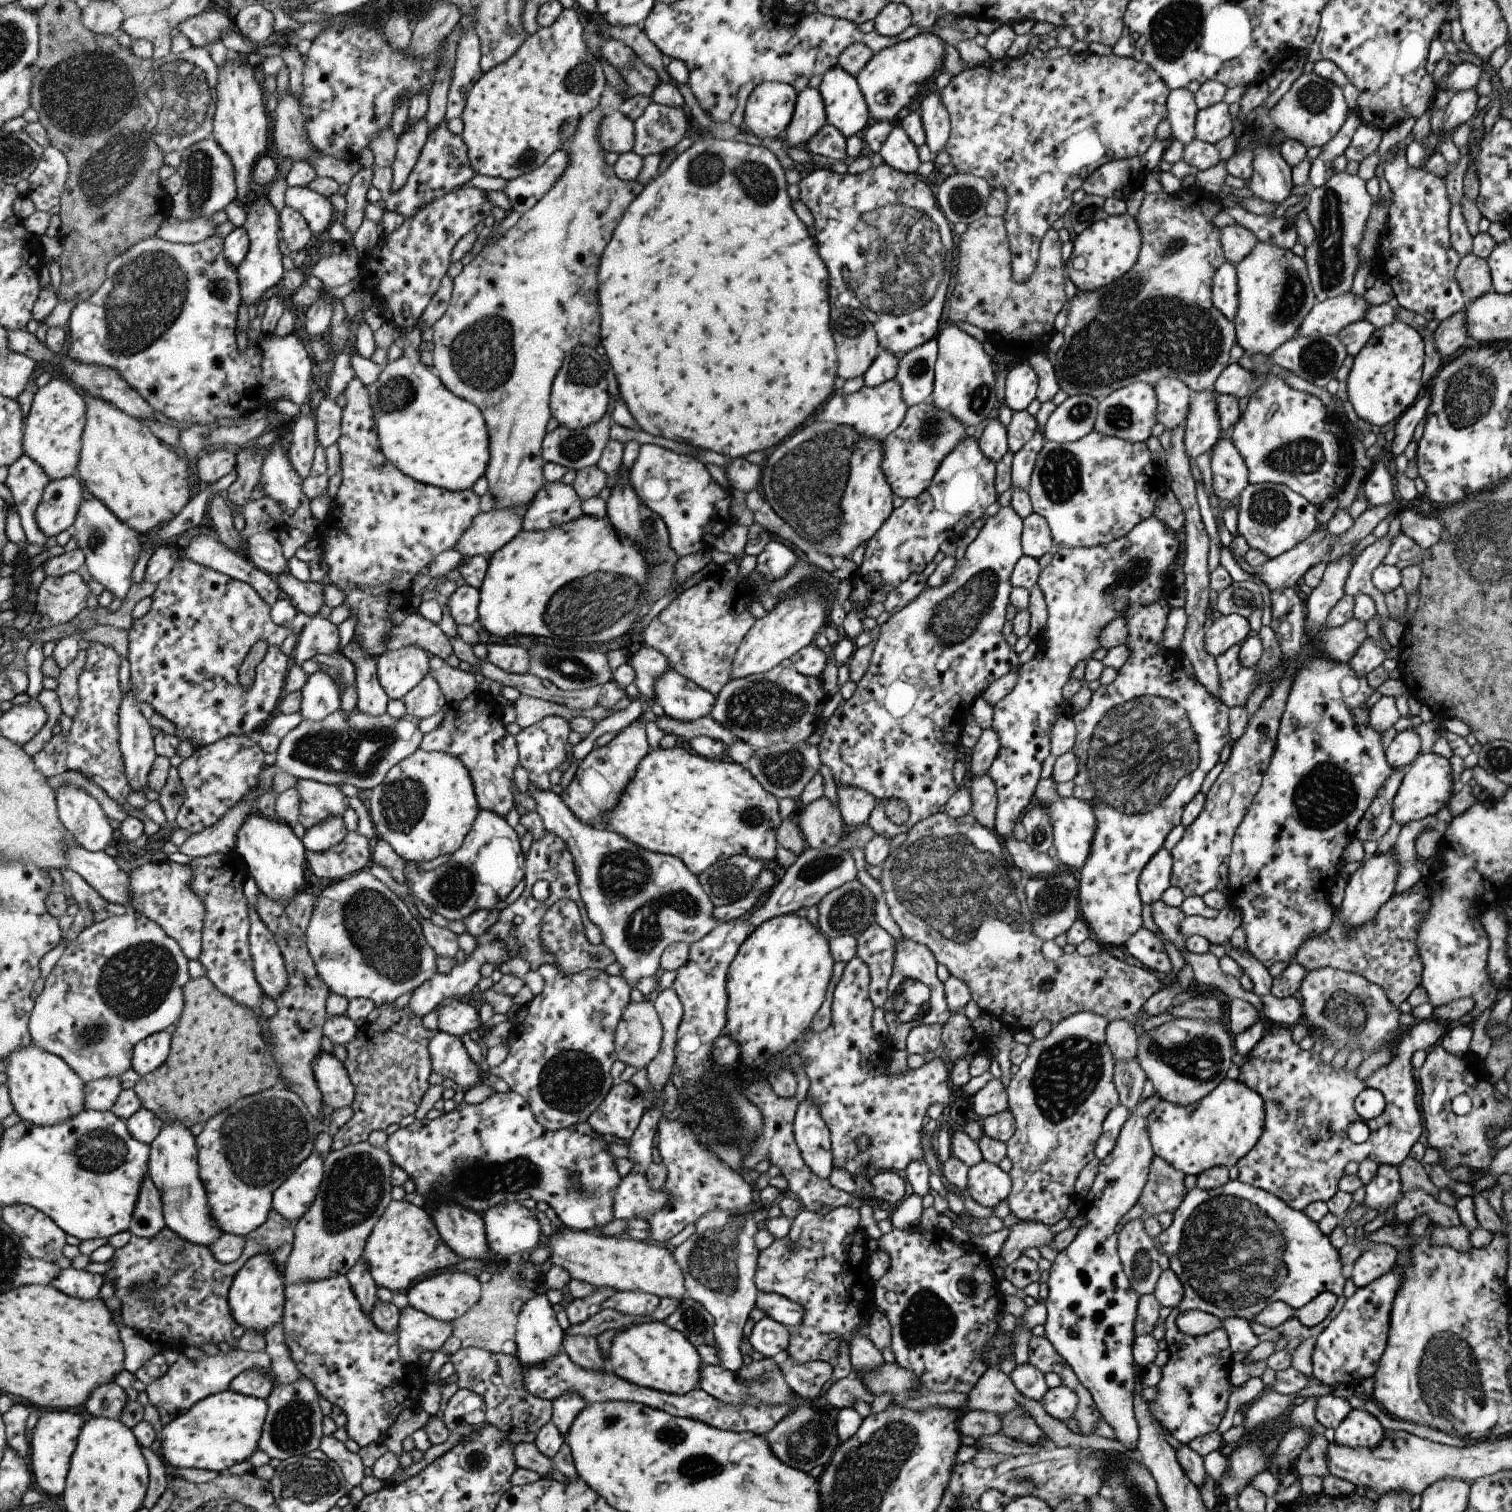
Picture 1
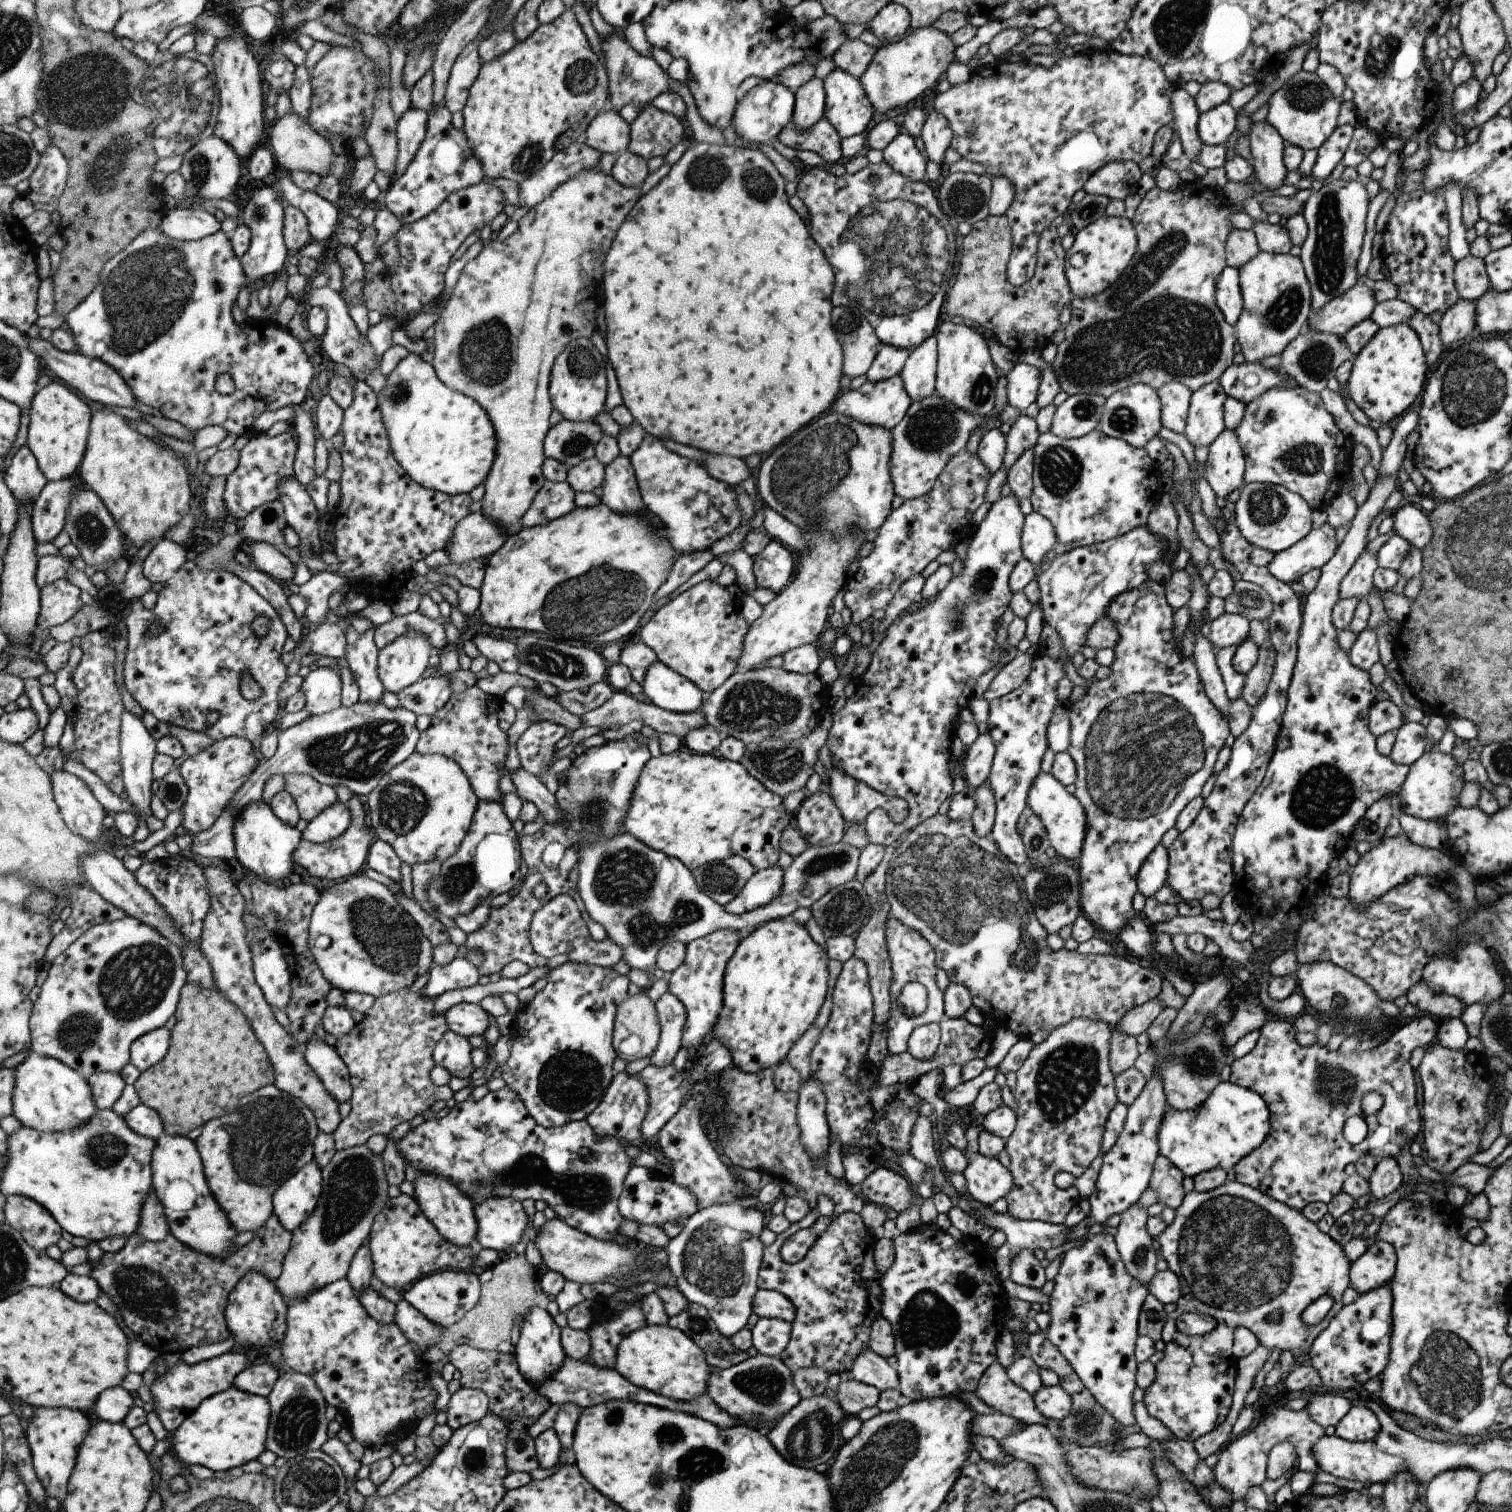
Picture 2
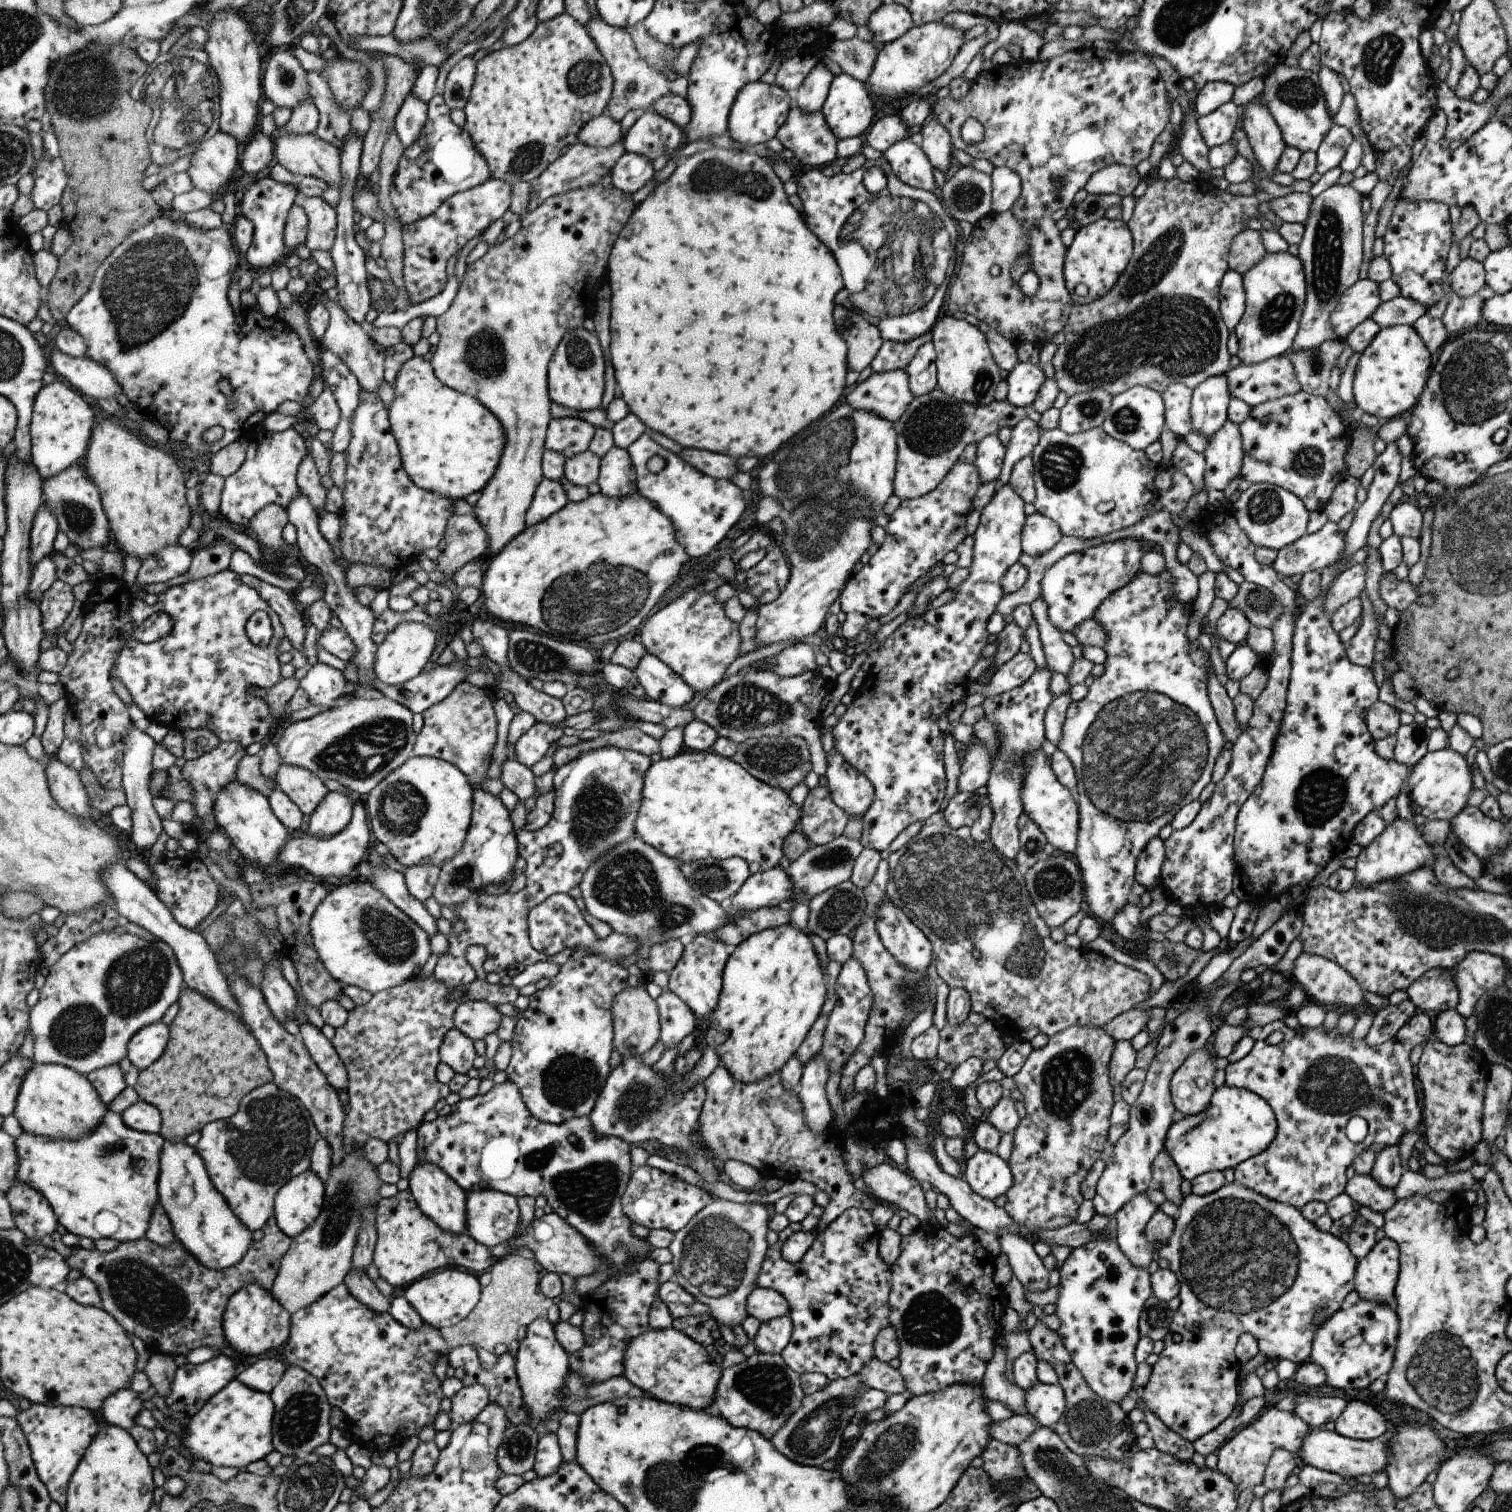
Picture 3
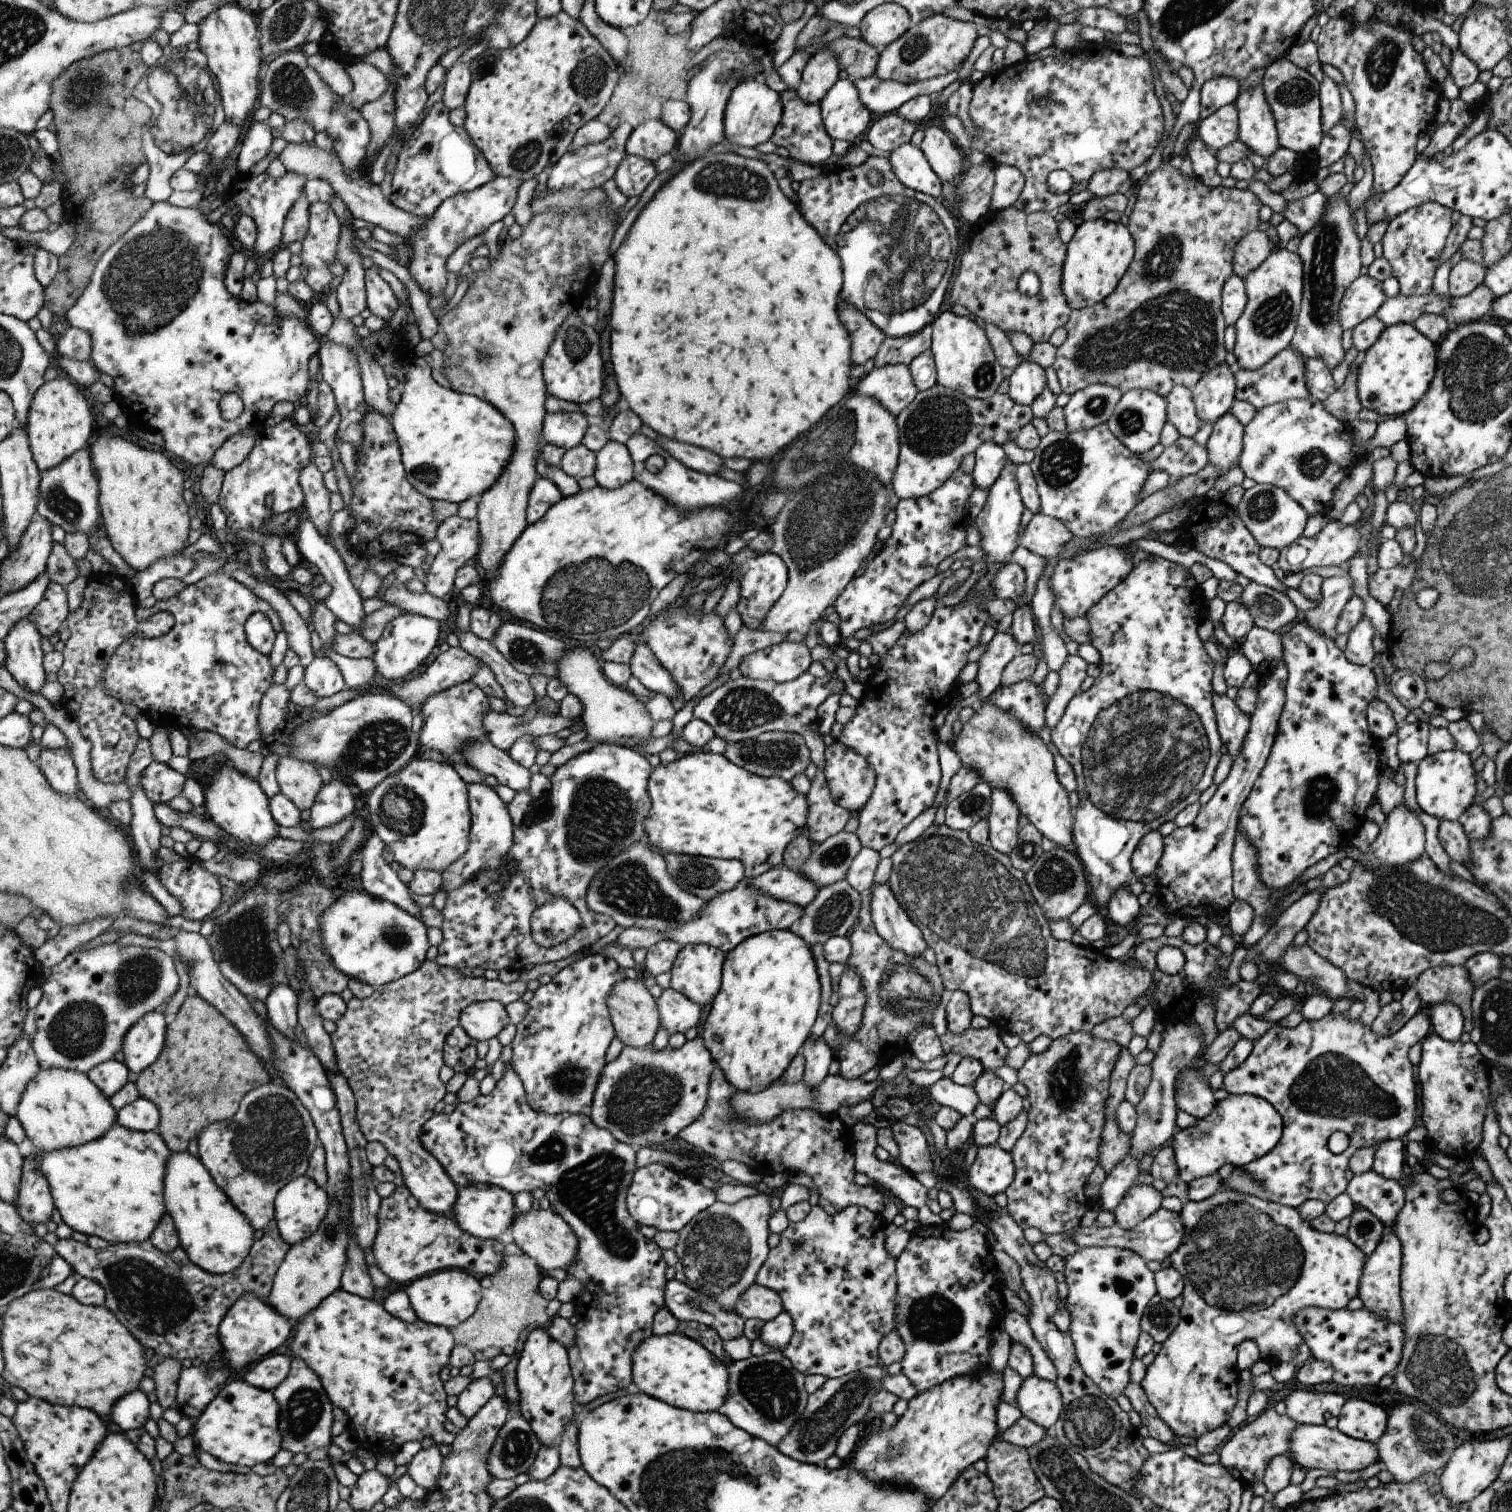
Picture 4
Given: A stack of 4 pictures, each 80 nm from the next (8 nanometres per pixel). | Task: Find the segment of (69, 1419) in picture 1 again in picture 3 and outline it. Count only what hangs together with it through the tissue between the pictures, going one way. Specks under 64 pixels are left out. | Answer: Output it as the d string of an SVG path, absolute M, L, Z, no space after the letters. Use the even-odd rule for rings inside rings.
M33 1403L18 1414L17 1420L30 1444L40 1479L47 1486L51 1498L61 1506L61 1510L65 1510L71 1477L103 1428L104 1422L100 1414L83 1407L54 1407Z

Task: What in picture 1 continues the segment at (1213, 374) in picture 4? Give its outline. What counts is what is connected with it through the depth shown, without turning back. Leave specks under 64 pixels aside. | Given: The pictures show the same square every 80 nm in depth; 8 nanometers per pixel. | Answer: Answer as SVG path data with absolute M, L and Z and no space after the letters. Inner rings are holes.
M1199 391L1188 404L1182 445L1187 458L1195 458L1210 448L1222 435L1216 407L1217 392Z

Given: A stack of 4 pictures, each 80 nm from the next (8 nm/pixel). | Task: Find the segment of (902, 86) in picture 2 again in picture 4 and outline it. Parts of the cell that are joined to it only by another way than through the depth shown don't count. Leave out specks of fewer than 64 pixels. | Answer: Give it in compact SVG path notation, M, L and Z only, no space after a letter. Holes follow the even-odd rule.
M937 13L910 27L891 44L878 51L875 75L880 80L917 82L943 76L955 71L971 48L977 36L977 26L970 21L960 21Z

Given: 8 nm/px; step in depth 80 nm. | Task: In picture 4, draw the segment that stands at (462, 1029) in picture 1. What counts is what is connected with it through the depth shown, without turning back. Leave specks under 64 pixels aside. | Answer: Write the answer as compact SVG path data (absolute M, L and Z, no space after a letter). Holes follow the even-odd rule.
M497 1001L471 1003L462 1010L459 1021L464 1032L476 1041L497 1036L509 1023L504 1005Z

